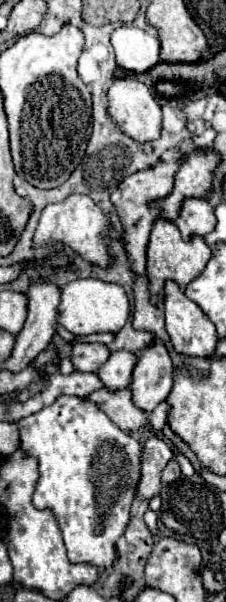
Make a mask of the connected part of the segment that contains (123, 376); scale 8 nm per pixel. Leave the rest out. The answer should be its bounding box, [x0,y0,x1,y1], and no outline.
[97,351,137,389]

